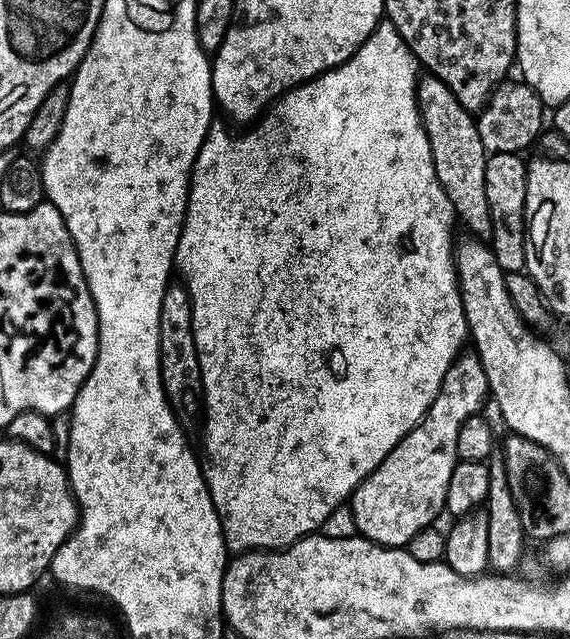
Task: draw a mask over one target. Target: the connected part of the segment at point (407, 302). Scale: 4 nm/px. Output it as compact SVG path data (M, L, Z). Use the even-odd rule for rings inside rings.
M380 21L373 33L364 40L359 51L352 58L347 62L343 62L340 66L333 67L332 70L325 71L317 78L311 78L299 86L294 86L286 94L275 99L266 113L254 125L244 129L247 130L244 134L230 134L225 127L219 126L219 124L212 125L201 144L199 154L195 158L195 166L191 169L191 180L187 187L187 211L183 217L183 227L179 233L179 243L175 249L174 265L177 267L178 277L179 274L183 277L180 279L182 285L186 286L191 301L191 311L193 312L191 323L193 324L193 336L197 344L199 363L201 364L201 380L203 381L205 422L207 418L207 426L211 429L207 434L207 439L203 442L203 450L207 453L208 458L208 462L205 462L205 477L211 499L219 513L223 538L227 542L228 551L266 552L268 550L282 550L292 546L299 539L316 533L318 530L331 539L354 537L357 532L356 520L350 505L344 503L355 493L355 489L378 468L381 460L385 460L385 456L389 456L389 452L393 452L395 445L423 419L425 412L433 404L433 400L445 380L445 374L449 372L449 368L464 349L463 341L465 343L468 341L467 317L465 316L463 301L459 295L459 276L455 272L455 247L453 237L451 238L451 233L454 232L455 226L457 227L457 219L455 209L451 207L449 196L445 196L445 192L437 180L429 140L419 115L415 87L420 77L421 67L419 61L415 59L415 53L411 51L409 44L405 44L401 32L397 32L397 28L391 22Z

